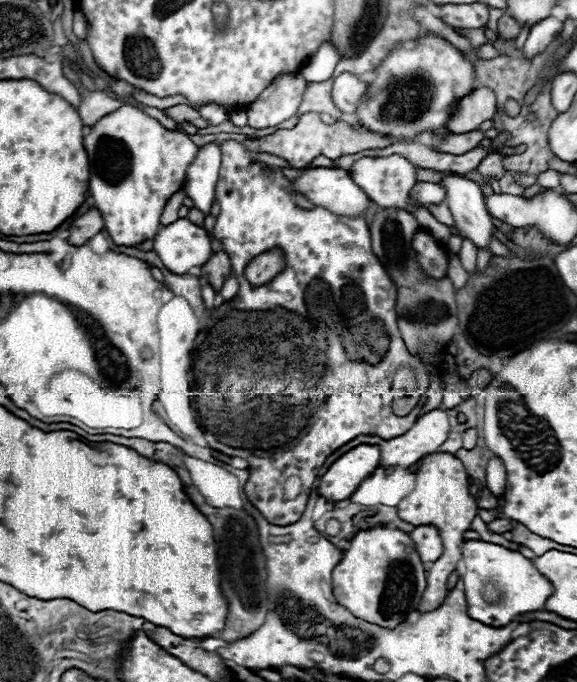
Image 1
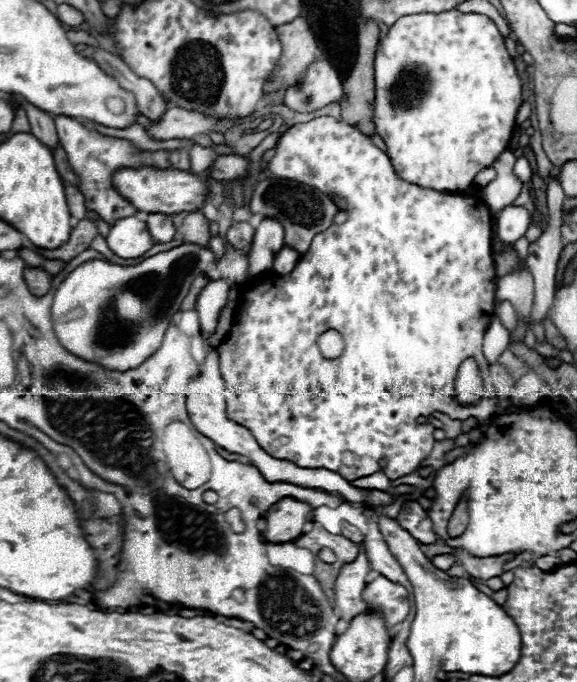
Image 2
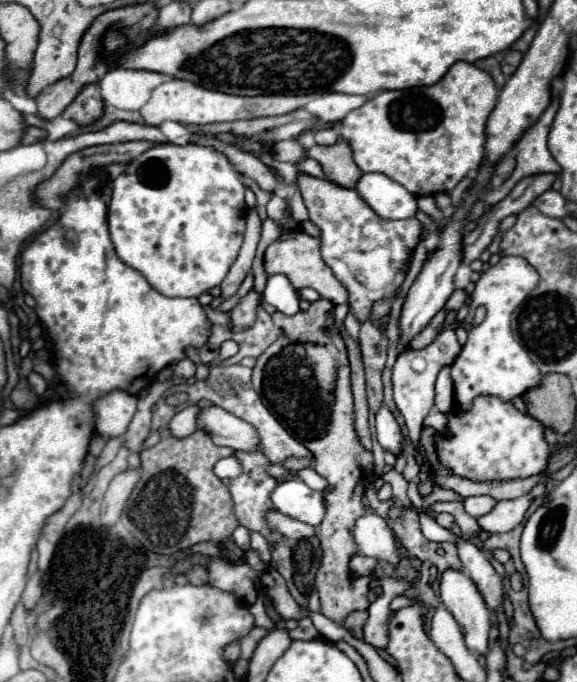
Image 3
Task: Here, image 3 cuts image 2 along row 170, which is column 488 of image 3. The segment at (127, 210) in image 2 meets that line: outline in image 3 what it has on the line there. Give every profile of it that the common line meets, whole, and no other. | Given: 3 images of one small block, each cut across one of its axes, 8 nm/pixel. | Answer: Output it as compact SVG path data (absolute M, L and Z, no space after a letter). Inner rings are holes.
M456 62L450 70L432 86L392 90L372 96L364 106L352 110L340 124L342 138L352 148L352 158L362 172L382 172L388 178L402 184L414 196L448 194L468 172L478 170L484 160L486 120L494 110L498 98L492 76L474 64Z

